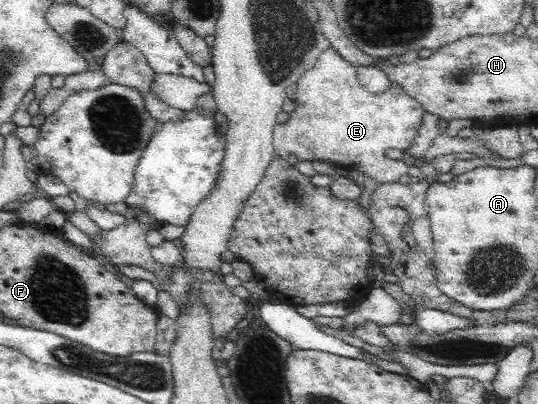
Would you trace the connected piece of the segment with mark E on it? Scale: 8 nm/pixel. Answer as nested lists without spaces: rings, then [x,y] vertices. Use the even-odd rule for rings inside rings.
[[[331,46],[296,83],[295,109],[285,124],[277,124],[272,130],[275,153],[285,158],[294,153],[298,160],[313,161],[319,167],[329,163],[356,165],[378,184],[397,181],[408,174],[408,166],[402,160],[384,160],[382,154],[386,150],[407,152],[413,146],[426,111],[418,100],[390,84],[378,93],[365,90],[356,77],[356,66],[343,61]]]

